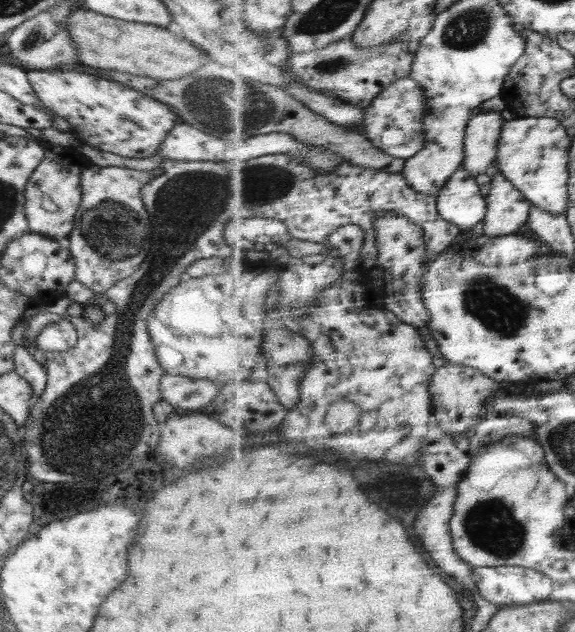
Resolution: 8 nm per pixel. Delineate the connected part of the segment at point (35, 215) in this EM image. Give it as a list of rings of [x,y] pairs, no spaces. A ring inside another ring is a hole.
[[[45,143],[45,146],[44,158],[30,175],[25,188],[25,214],[30,232],[59,242],[72,232],[75,213],[81,202],[79,172],[91,165],[80,156],[76,147],[68,148],[51,143]],[[52,195],[58,195],[58,199],[50,200]]]

